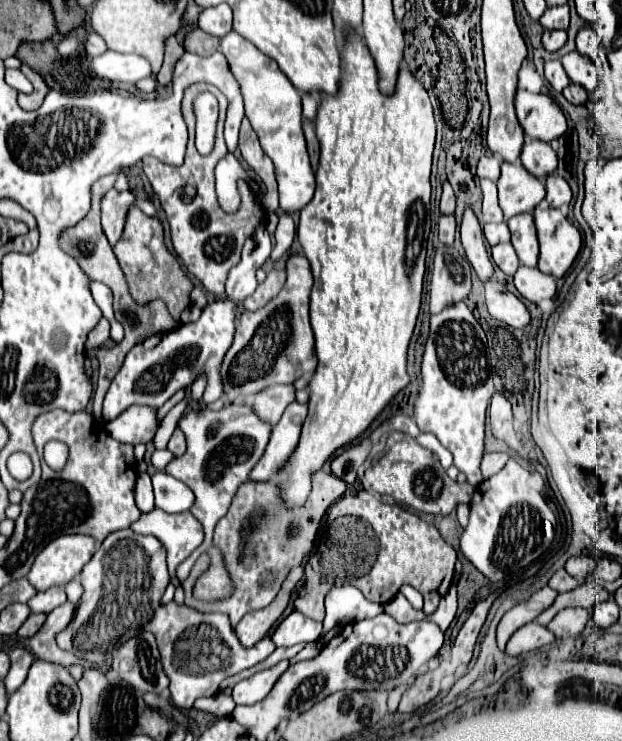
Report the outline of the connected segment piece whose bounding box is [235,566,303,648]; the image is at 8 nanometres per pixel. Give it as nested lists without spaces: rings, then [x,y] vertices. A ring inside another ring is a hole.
[[[297,566],[289,572],[287,580],[283,582],[283,588],[279,590],[277,598],[267,606],[267,608],[261,608],[261,610],[255,610],[255,612],[249,612],[241,618],[239,626],[235,628],[235,634],[237,638],[241,640],[243,646],[251,648],[255,646],[269,630],[271,626],[279,620],[279,616],[283,614],[283,610],[287,608],[289,600],[291,600],[291,594],[297,586],[297,582],[303,578],[303,568]]]

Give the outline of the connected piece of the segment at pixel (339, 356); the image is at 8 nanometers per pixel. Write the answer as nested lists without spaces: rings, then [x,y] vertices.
[[[351,34],[349,36],[349,42],[345,42],[345,46],[343,46],[343,60],[345,60],[345,74],[343,74],[343,78],[341,78],[341,90],[339,90],[339,94],[335,96],[335,98],[321,98],[323,102],[321,102],[321,108],[319,108],[319,112],[317,112],[317,118],[315,118],[315,130],[317,130],[317,138],[319,138],[319,146],[321,146],[321,156],[319,156],[319,168],[317,168],[317,190],[315,190],[315,196],[313,196],[313,200],[301,210],[301,220],[299,220],[299,228],[297,228],[297,238],[299,238],[299,244],[301,244],[301,248],[303,248],[303,252],[305,252],[305,258],[309,260],[309,264],[311,264],[311,272],[313,272],[313,290],[311,290],[311,326],[313,326],[313,332],[315,332],[315,354],[317,354],[317,358],[319,358],[319,364],[317,364],[317,370],[313,372],[313,376],[311,376],[311,380],[309,380],[309,394],[311,394],[311,398],[309,398],[309,414],[307,414],[307,420],[305,420],[305,424],[303,424],[303,432],[301,432],[301,440],[299,440],[299,444],[297,444],[297,450],[289,456],[289,460],[283,464],[283,470],[279,472],[279,488],[281,488],[281,500],[283,500],[283,504],[287,506],[287,508],[297,508],[297,506],[301,506],[301,504],[305,504],[305,500],[307,500],[307,496],[311,494],[311,480],[313,480],[313,474],[315,472],[319,472],[321,468],[323,468],[323,464],[339,450],[339,448],[343,448],[345,444],[349,444],[349,442],[353,442],[355,438],[359,438],[369,426],[371,426],[371,422],[389,406],[389,402],[403,390],[403,388],[407,388],[409,384],[411,384],[411,378],[409,378],[409,374],[407,374],[407,352],[409,352],[409,342],[411,342],[411,338],[413,338],[413,330],[415,330],[415,324],[417,324],[417,316],[419,316],[419,308],[421,308],[421,298],[422,298],[422,290],[423,290],[423,276],[425,276],[426,271],[426,248],[425,246],[421,249],[421,254],[419,254],[419,258],[415,260],[415,264],[413,266],[405,266],[405,246],[407,246],[407,228],[409,228],[409,218],[411,218],[411,214],[417,214],[417,220],[419,220],[419,214],[429,214],[429,204],[431,199],[431,183],[430,183],[430,175],[431,175],[431,154],[433,154],[433,144],[435,144],[435,120],[433,120],[433,108],[431,108],[431,102],[429,102],[429,96],[427,96],[427,90],[413,78],[413,74],[409,74],[407,70],[403,70],[401,68],[401,74],[399,74],[399,82],[397,82],[397,88],[395,88],[395,94],[393,96],[383,96],[381,92],[379,92],[379,88],[377,88],[377,70],[375,70],[375,62],[373,62],[373,58],[371,58],[371,54],[369,54],[369,50],[367,50],[367,46],[363,44],[363,38],[357,38],[357,34]]]

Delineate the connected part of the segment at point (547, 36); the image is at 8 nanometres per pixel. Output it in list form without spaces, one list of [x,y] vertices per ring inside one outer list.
[[[545,30],[543,32],[543,46],[549,52],[559,50],[567,42],[567,32],[565,30]]]

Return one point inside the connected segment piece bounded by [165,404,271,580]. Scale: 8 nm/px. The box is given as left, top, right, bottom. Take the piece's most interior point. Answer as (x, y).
(222, 447)

